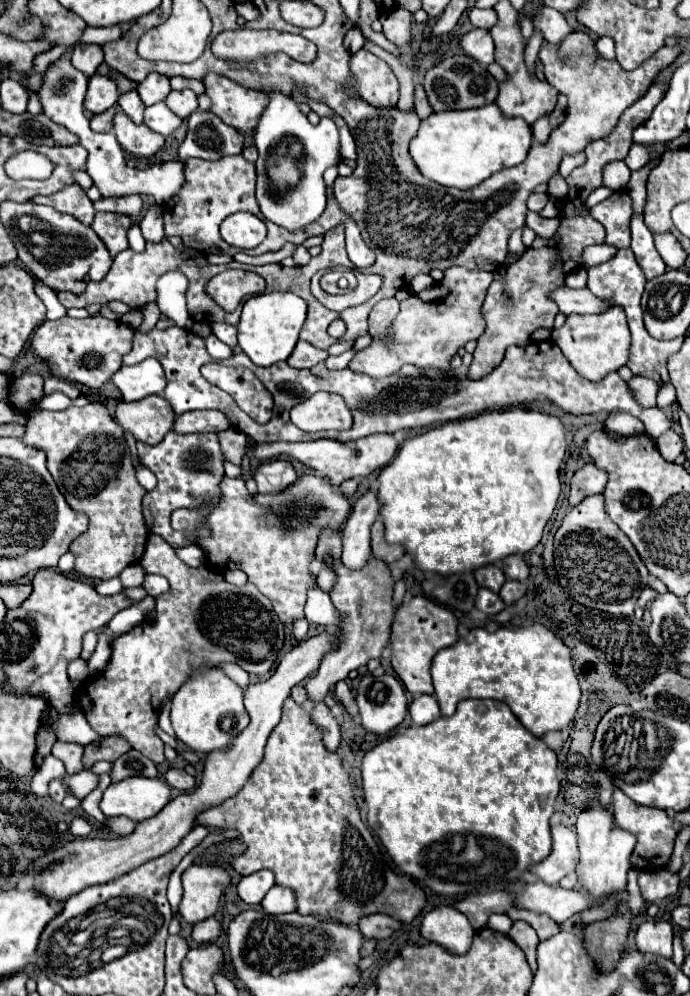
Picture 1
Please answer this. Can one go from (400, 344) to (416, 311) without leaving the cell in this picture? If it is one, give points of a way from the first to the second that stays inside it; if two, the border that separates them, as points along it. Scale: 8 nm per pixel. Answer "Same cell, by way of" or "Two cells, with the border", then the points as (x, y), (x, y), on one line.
Same cell, by way of (410, 328)

